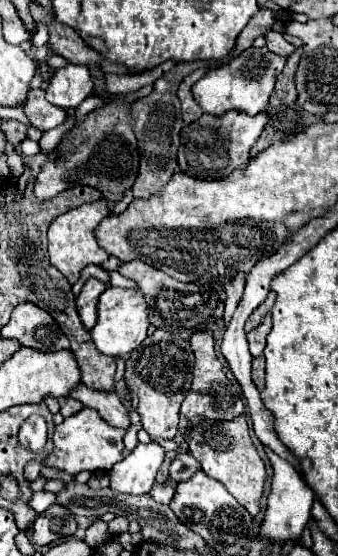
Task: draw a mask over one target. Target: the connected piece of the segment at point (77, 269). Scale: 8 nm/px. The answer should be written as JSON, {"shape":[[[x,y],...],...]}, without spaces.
{"shape":[[[96,200],[90,204],[82,204],[74,210],[68,210],[66,214],[60,214],[58,218],[52,220],[50,228],[48,228],[48,254],[50,254],[50,262],[66,276],[66,280],[70,284],[74,284],[80,278],[82,268],[86,268],[88,264],[102,264],[104,260],[108,260],[108,254],[102,252],[102,248],[98,246],[96,238],[94,238],[94,230],[100,226],[100,222],[110,214],[106,200]]]}

